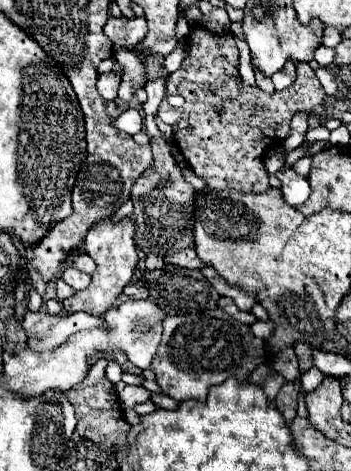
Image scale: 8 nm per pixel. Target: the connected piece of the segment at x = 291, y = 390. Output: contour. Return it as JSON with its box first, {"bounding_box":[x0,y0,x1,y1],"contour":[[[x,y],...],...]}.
{"bounding_box":[276,378,302,424],"contour":[[[296,378],[296,380],[292,380],[292,382],[286,382],[286,384],[280,388],[278,396],[276,396],[278,410],[282,412],[282,416],[284,416],[284,420],[286,420],[288,424],[290,424],[290,420],[296,416],[296,396],[298,396],[300,388],[302,388],[302,384],[300,384],[300,380]]]}

